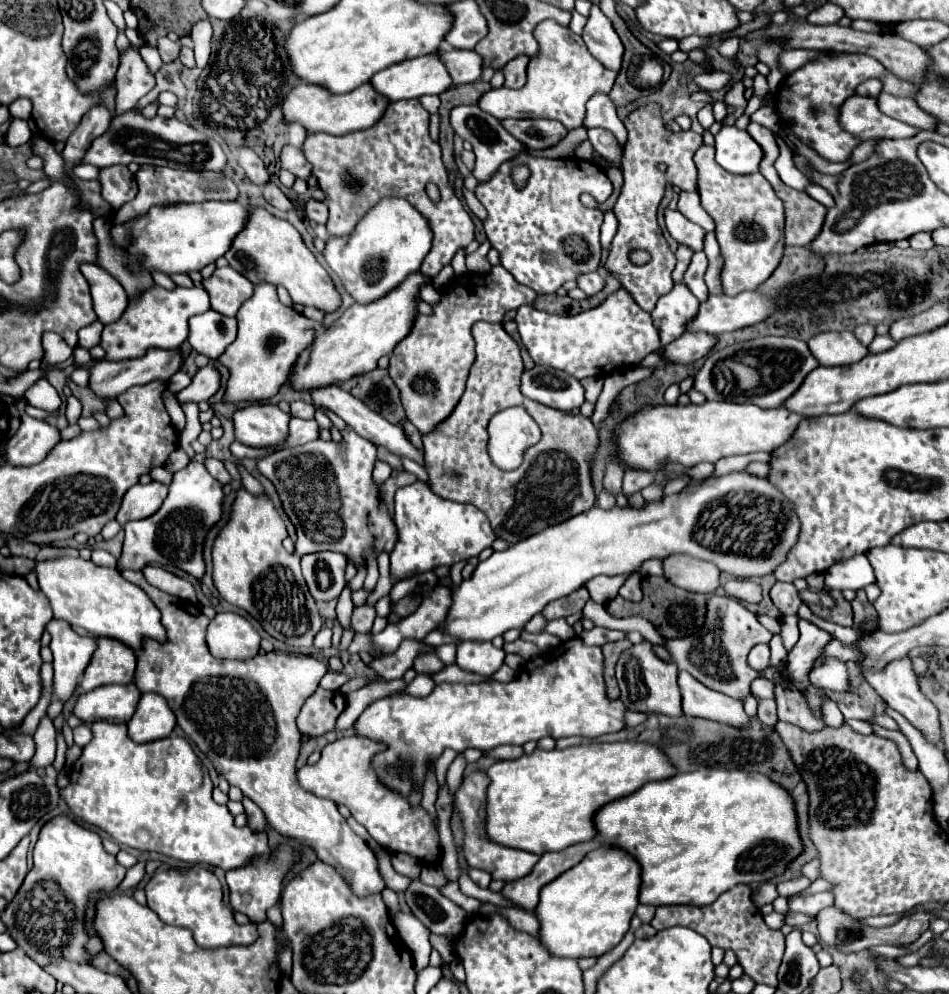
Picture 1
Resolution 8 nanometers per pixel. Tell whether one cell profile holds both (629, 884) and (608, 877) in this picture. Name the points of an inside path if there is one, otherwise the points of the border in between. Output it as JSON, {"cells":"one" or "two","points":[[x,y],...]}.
{"cells":"one","points":[[617,886]]}

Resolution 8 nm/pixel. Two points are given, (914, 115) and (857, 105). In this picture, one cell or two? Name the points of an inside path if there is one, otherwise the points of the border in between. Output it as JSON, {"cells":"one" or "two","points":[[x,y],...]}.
{"cells":"two","points":[[876,98],[877,106],[883,114],[896,118],[905,124],[920,128],[922,131]]}

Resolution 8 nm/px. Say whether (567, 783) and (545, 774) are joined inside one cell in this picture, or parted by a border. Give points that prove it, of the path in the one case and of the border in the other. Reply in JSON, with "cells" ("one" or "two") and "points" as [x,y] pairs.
{"cells":"one","points":[[557,780]]}

